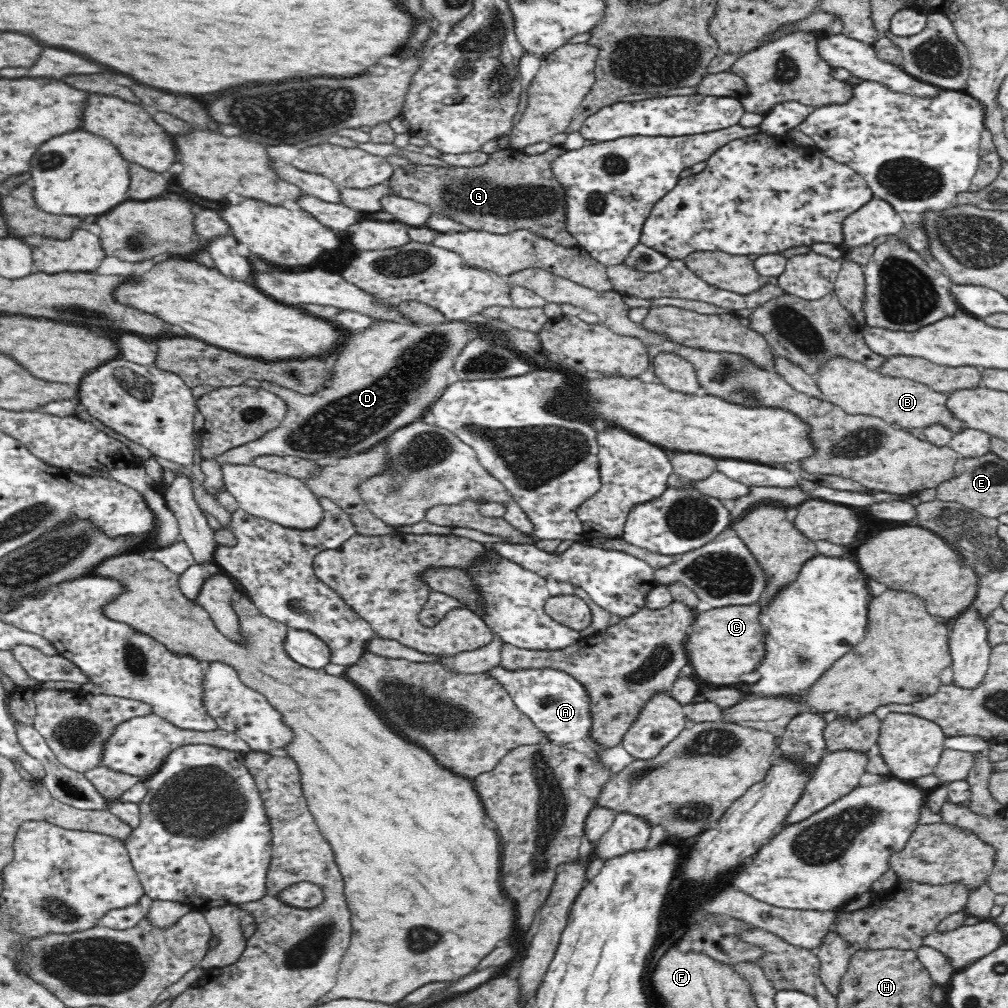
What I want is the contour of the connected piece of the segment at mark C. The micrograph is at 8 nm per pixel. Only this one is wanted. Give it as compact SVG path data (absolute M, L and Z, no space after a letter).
M758 603L752 605L723 606L699 612L687 638L689 663L694 666L694 676L711 684L736 684L742 674L754 672L762 662L764 650L764 628L760 622L762 609Z

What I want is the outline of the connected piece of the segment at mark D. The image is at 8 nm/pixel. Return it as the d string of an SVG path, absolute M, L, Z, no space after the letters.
M486 307L483 308L474 318L469 318L466 321L444 321L437 325L428 324L411 324L399 323L392 321L376 321L362 332L350 335L350 340L344 344L344 348L339 351L340 358L335 361L332 368L331 377L328 380L327 386L318 390L316 394L300 394L293 390L284 388L275 382L268 382L261 380L260 384L264 390L273 392L276 396L284 399L287 404L286 418L272 430L263 434L256 440L244 443L242 446L232 447L230 450L219 454L211 459L202 458L200 468L206 475L205 480L200 482L194 477L191 466L182 466L178 462L170 462L164 460L160 456L153 456L153 454L137 442L132 442L129 438L118 434L115 430L108 428L102 424L100 420L88 415L84 406L82 406L77 398L70 399L70 402L77 404L75 410L76 417L84 422L93 424L100 432L119 440L125 444L131 453L139 460L142 460L148 482L153 488L160 488L158 493L165 492L163 486L163 478L161 472L163 469L170 469L174 473L186 475L191 480L192 492L196 504L206 512L207 521L213 530L222 529L222 525L227 527L231 519L231 512L224 509L219 502L217 502L215 493L223 488L223 476L220 467L224 463L236 463L239 465L250 465L252 459L257 456L293 456L300 457L306 460L320 460L320 458L340 458L348 457L350 454L362 453L369 450L374 444L382 442L391 432L398 430L400 427L406 426L417 420L421 420L423 413L432 408L433 402L446 390L448 386L448 372L453 370L453 366L457 356L461 353L462 348L465 347L472 339L475 339L481 333L484 333L484 328L490 328L492 322L505 322L509 326L518 328L519 330L527 330L528 332L538 332L544 324L546 324L548 317L544 314L543 308L516 308L512 307Z

